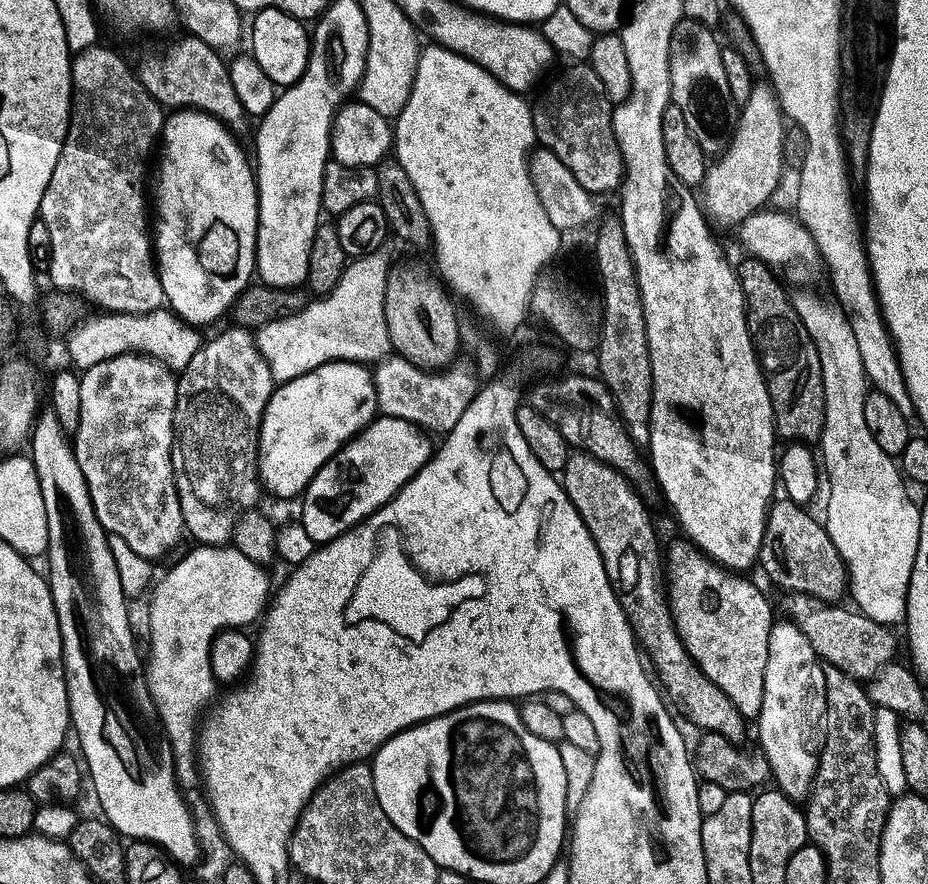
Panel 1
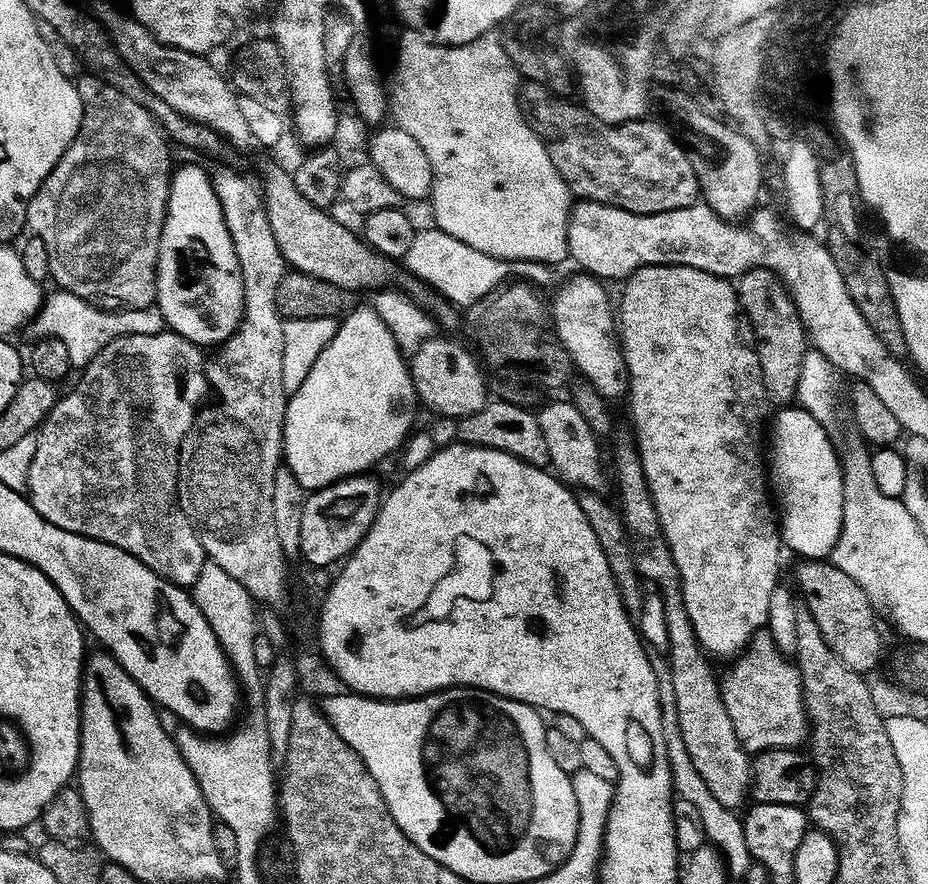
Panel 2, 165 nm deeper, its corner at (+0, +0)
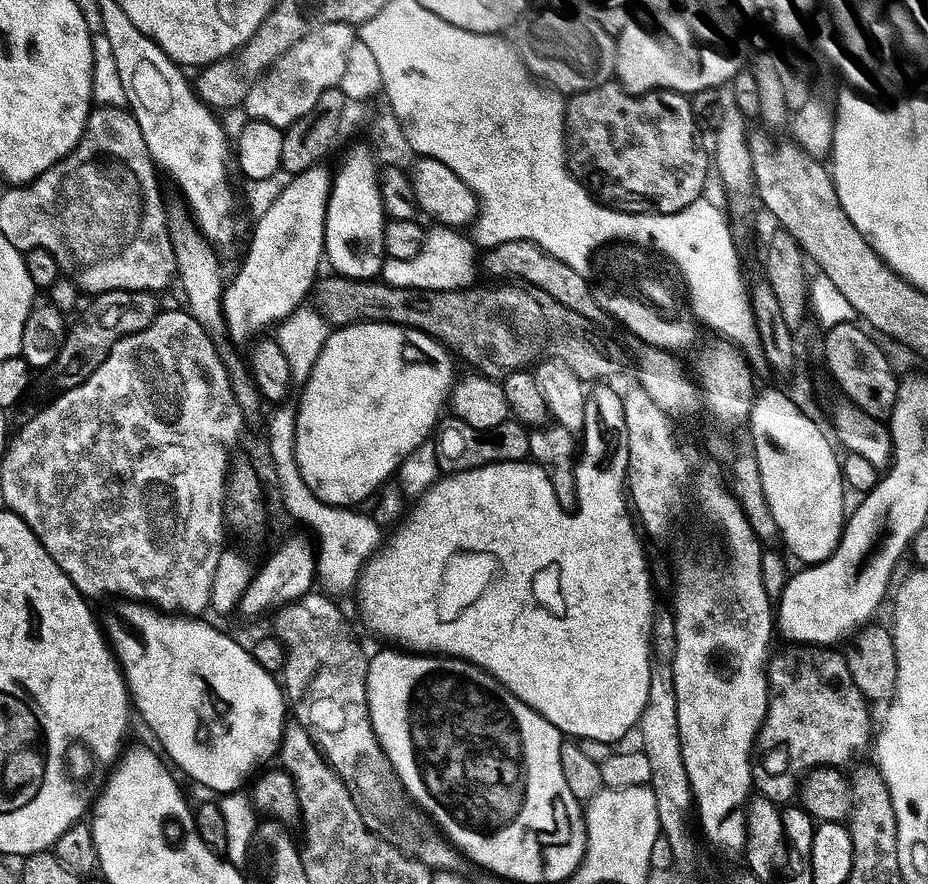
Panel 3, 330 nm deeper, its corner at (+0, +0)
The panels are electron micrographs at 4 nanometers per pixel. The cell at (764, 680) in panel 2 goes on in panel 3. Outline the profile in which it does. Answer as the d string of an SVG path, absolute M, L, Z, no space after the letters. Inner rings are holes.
M788 646L785 652L771 657L768 670L768 716L760 731L758 755L754 760L752 779L757 793L765 801L777 806L788 806L797 799L800 785L809 772L817 768L843 769L855 756L871 749L874 744L872 712L862 690L854 686L847 655L840 656L831 647Z

